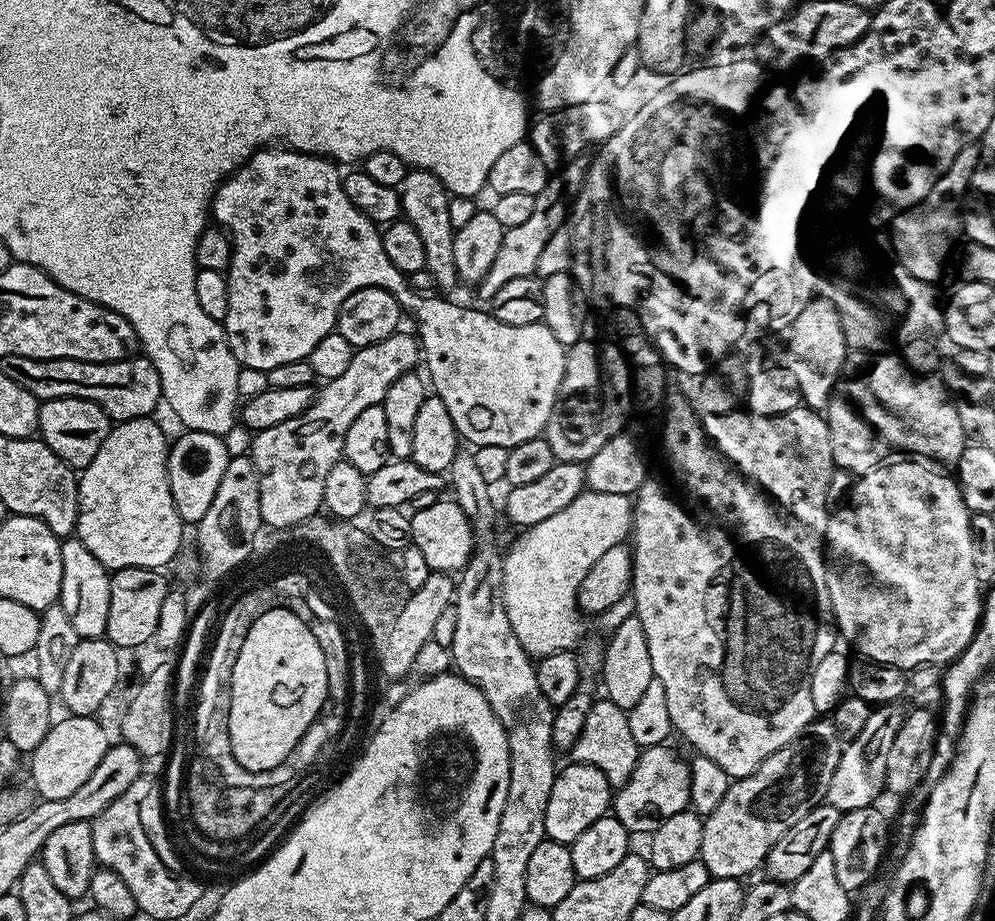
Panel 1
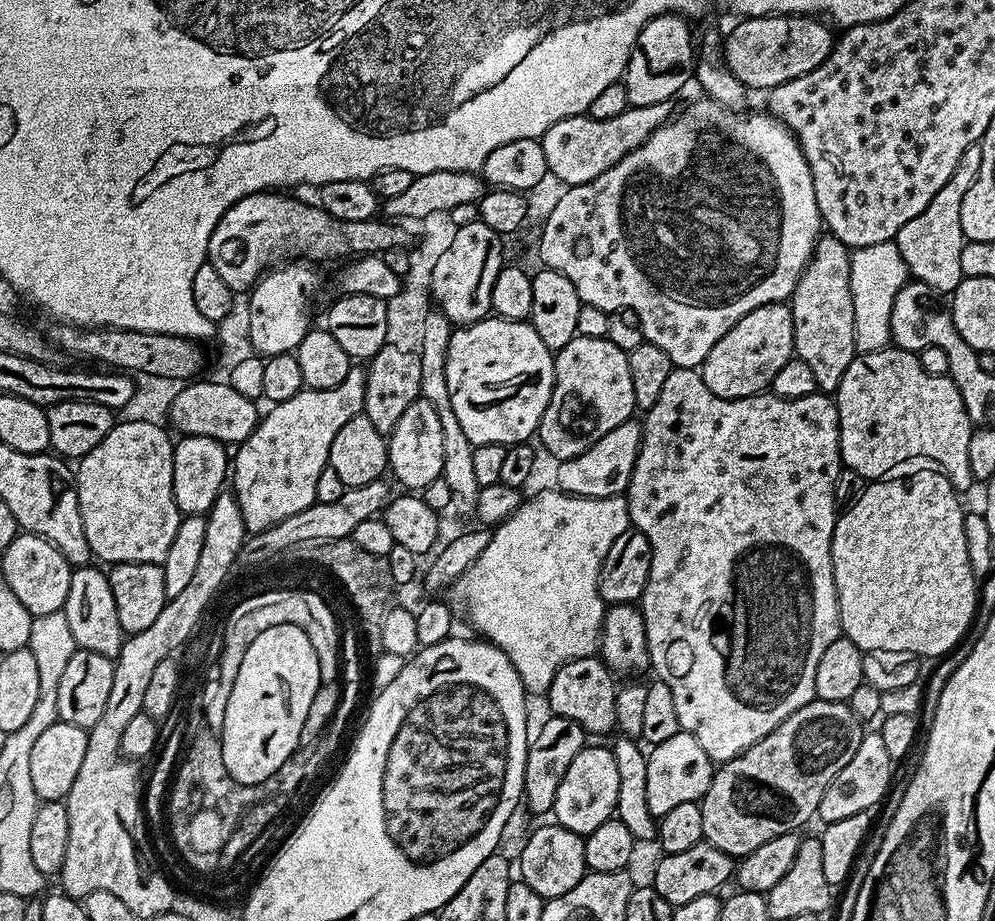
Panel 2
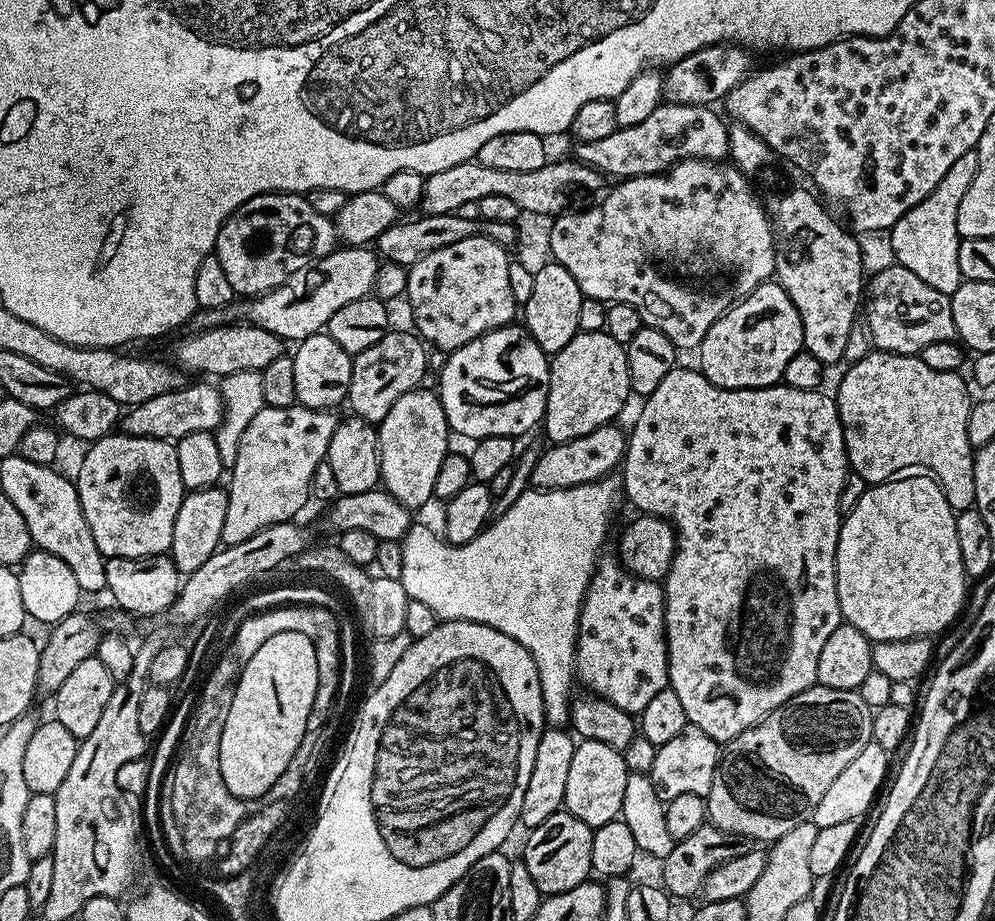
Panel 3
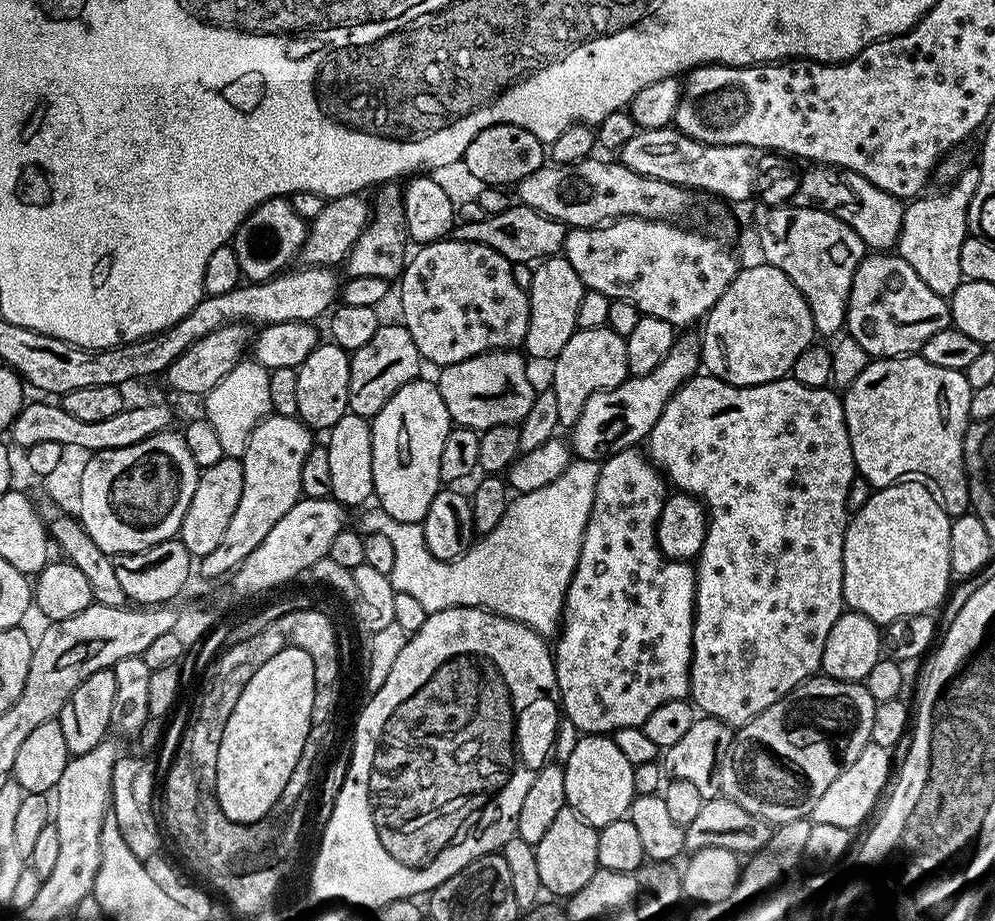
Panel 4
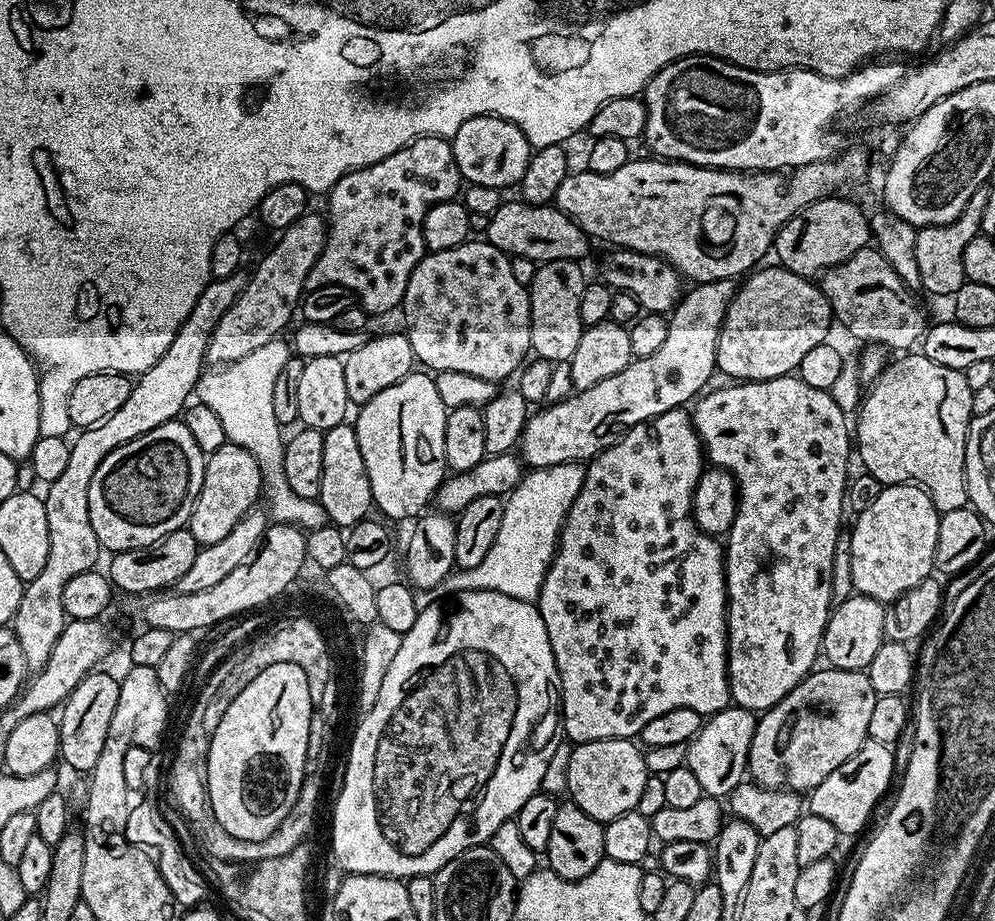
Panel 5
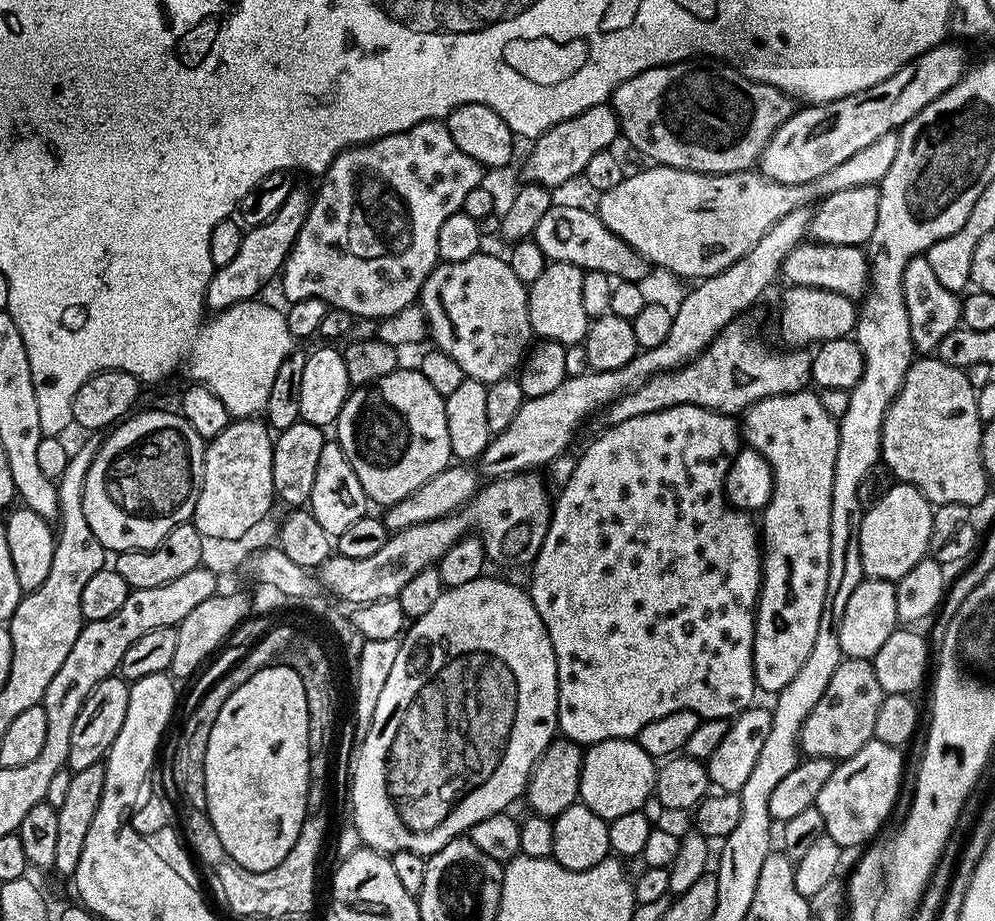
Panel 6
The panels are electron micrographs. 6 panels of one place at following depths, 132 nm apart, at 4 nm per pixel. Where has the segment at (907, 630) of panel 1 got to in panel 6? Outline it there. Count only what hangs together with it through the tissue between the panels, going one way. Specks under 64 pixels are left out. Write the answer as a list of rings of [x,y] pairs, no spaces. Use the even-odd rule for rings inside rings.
[[[896,482],[880,500],[865,511],[860,527],[860,549],[865,577],[900,580],[918,561],[928,556],[933,505],[913,484]]]

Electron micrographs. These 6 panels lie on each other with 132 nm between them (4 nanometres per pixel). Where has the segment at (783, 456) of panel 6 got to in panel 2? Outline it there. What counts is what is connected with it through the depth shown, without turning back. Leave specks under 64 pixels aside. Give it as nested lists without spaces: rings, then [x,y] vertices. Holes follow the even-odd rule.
[[[673,367],[670,378],[666,378],[662,391],[658,393],[658,402],[654,402],[654,406],[643,413],[640,449],[638,450],[638,458],[634,462],[634,474],[628,483],[626,495],[628,497],[628,518],[631,527],[637,528],[642,534],[646,534],[646,542],[650,542],[650,550],[652,551],[650,578],[646,578],[644,592],[640,595],[638,601],[638,607],[644,616],[644,625],[646,626],[650,668],[651,671],[656,671],[655,675],[659,680],[666,682],[666,686],[670,686],[670,694],[674,694],[674,710],[678,714],[680,731],[694,734],[694,738],[698,738],[698,742],[702,745],[702,750],[706,750],[706,754],[714,762],[733,760],[738,754],[750,750],[750,746],[754,746],[754,742],[766,738],[766,734],[770,734],[770,730],[774,730],[783,720],[790,718],[790,714],[794,714],[794,710],[802,710],[802,706],[806,706],[811,700],[816,699],[814,674],[818,670],[818,662],[822,658],[822,653],[826,651],[826,646],[830,646],[830,642],[841,639],[842,636],[840,631],[840,607],[838,606],[836,583],[832,573],[832,535],[834,534],[834,526],[838,515],[838,507],[835,502],[835,482],[841,469],[840,419],[838,418],[835,399],[828,394],[813,394],[806,398],[782,398],[771,394],[761,394],[740,397],[737,400],[727,400],[712,394],[706,388],[706,383],[704,383],[701,373],[697,369]]]

